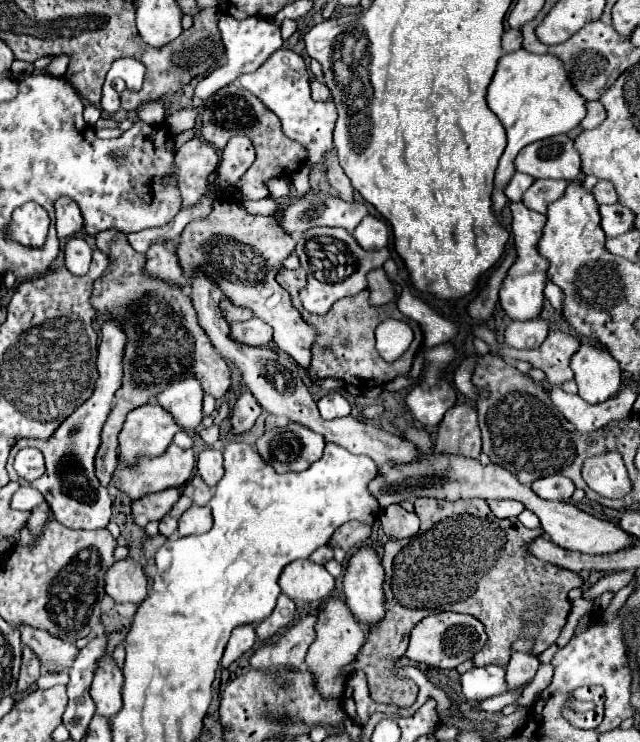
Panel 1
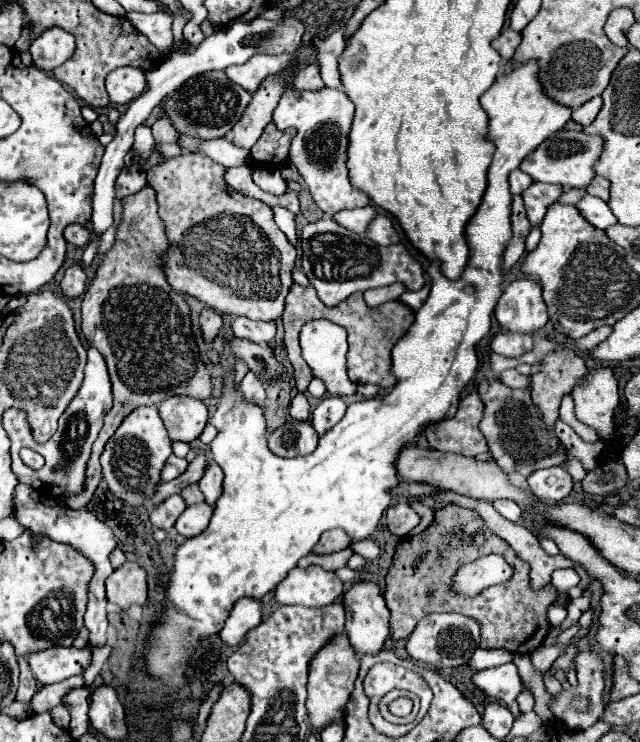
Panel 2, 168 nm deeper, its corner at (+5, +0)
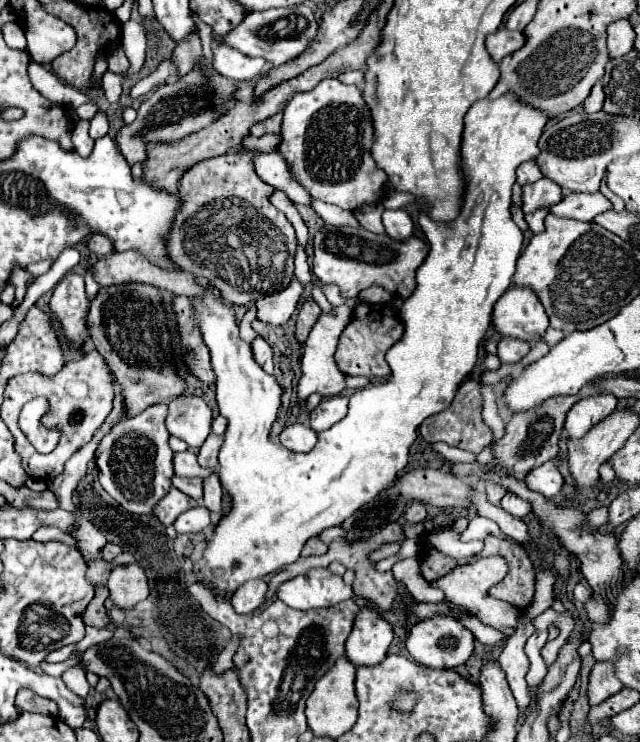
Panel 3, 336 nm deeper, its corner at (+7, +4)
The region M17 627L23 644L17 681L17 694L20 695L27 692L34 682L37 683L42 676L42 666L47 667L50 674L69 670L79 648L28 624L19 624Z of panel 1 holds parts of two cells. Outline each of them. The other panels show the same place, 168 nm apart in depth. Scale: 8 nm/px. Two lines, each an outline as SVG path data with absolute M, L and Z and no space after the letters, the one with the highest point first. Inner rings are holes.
M17 625L21 634L21 644L26 645L38 656L39 663L47 667L50 674L63 673L69 670L78 655L79 648L62 641L58 637L41 629Z
M23 645L21 666L17 681L17 694L27 692L34 682L37 683L41 677L42 665L39 663L38 656L35 655L31 648Z

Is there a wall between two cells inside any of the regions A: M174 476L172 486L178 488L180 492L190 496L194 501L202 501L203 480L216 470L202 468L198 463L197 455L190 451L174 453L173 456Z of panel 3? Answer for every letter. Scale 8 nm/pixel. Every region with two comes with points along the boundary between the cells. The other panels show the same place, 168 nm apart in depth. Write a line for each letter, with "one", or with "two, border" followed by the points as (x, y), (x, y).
A: two, border (174, 475), (200, 476), (203, 479)

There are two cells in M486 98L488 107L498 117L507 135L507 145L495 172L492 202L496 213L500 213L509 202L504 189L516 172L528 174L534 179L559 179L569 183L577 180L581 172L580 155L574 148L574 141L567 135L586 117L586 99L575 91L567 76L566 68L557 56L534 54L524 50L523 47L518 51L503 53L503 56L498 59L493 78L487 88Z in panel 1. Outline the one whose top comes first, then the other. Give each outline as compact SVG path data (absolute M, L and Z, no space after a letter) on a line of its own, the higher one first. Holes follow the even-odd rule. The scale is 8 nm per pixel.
M522 49L503 53L498 59L493 78L487 88L487 103L498 117L507 135L507 145L495 172L493 208L500 213L509 202L504 189L516 173L514 160L522 148L532 142L566 134L586 117L586 99L575 91L567 70L557 56L534 54Z
M566 134L532 142L514 160L516 172L534 179L577 180L581 172L580 155Z

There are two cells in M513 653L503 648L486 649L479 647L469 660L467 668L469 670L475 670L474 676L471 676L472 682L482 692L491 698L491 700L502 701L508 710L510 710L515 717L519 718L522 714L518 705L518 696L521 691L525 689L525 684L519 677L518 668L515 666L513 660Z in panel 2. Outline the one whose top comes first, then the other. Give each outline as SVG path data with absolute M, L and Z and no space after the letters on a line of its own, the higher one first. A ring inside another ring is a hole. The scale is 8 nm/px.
M479 647L469 660L467 668L475 671L486 670L486 668L493 668L511 662L513 657L512 652L503 648L486 649Z
M506 662L500 666L476 671L471 676L472 682L491 700L502 701L515 717L522 714L518 705L518 696L525 689L525 684L519 677L517 666L514 662Z

